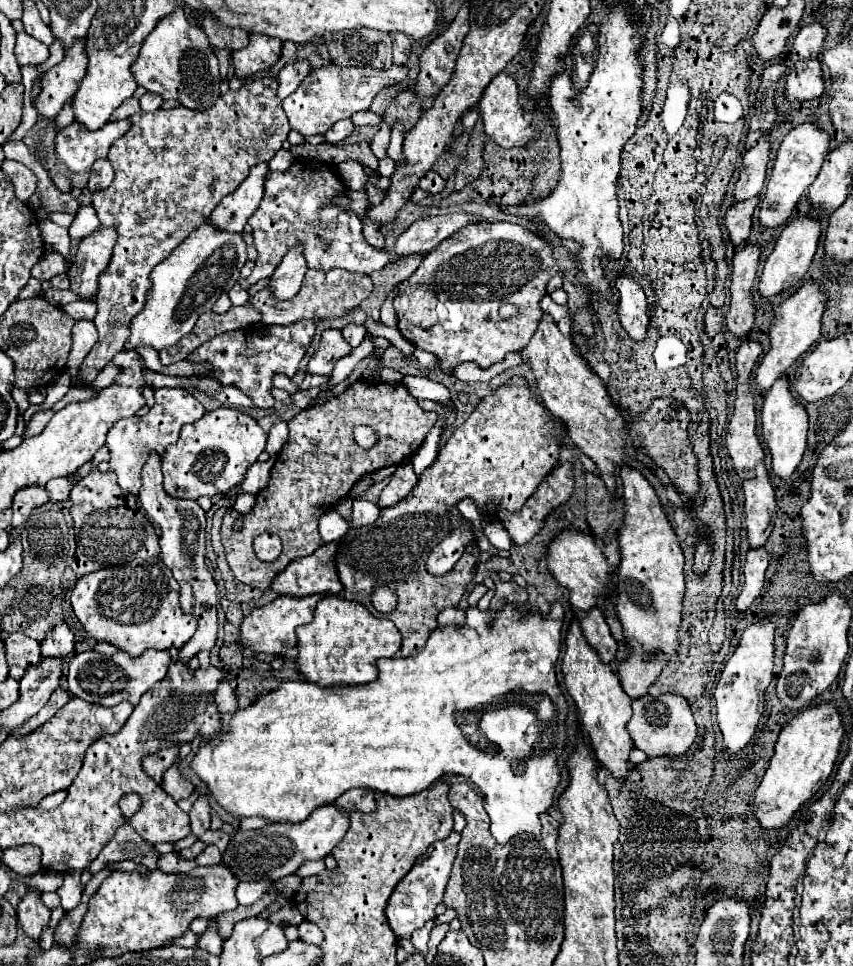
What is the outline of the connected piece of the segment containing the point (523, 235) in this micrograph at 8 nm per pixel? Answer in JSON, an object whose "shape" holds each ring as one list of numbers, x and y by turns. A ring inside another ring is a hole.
{"shape":[[500,221,466,227,466,231,458,231,458,235,452,235,450,239,446,239,446,243,440,243,438,251,430,251,430,255,422,259,412,277,400,283,400,293,394,299,398,329,416,349,432,353,438,359,438,369,446,375,454,375,454,369,464,361,472,361,480,369,488,369,494,363,502,361,506,353,520,351,528,345,542,317,540,299,546,295,548,281,558,271,560,267,552,255,548,241,524,229,522,225],[436,291,444,291,442,315,436,311,436,305,440,305],[502,303,512,303,518,309,516,315,502,319,498,315,498,307]]}

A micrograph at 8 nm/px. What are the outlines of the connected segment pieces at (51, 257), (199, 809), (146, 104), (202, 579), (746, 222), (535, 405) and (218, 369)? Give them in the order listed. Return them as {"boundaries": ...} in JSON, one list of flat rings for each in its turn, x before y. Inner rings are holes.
{"boundaries":[[[50,251,50,253,42,255,42,259,34,265,30,275,38,281,50,281,54,275,64,273,64,269,66,269,66,259,60,253]],[[200,795,194,801,192,811,189,812,189,817,192,819,192,835,200,837,206,829,210,828,210,803,208,803,208,797,206,795]],[[144,93,140,97,142,111,154,111,154,109,160,109,160,105,162,105,162,97,156,93]],[[150,453,150,459,142,467,142,487,140,487,140,503,148,515,150,521,158,523,162,529,162,561,170,571,174,573,174,579,180,583,180,599,182,599,182,609,184,611,194,611,198,615,198,631,186,643,186,647,180,649,180,661,188,663,190,657,194,657,200,649,210,649,216,643,216,633,218,633,218,619,216,619,216,607,218,607,218,593,216,593,216,583,206,567,206,545,204,545,204,531,206,531,206,515,202,507,196,501,186,501,186,499,170,499,162,487,162,471,160,471,160,455]],[[758,197,746,199,746,201,738,201,730,207,730,211,726,213,726,229,730,233,730,239,736,247,742,247,748,241,750,229,752,229,752,213,756,209,756,205,760,203]],[[513,377,482,399,472,415,454,429,436,461,420,475,412,495,394,507,382,509,372,527,352,529,340,539,336,567,344,585,344,597,362,603,375,617,385,616,394,621,402,633,402,657,410,657,424,647,428,635,438,627,436,615,444,607,456,607,474,577,480,551,476,543,466,547,466,553,450,573,434,577,424,571,426,551,450,531,448,507,454,507,464,497,472,497,482,513,492,513,498,505,518,511,554,469,566,439,564,423,544,409,526,379],[376,585,392,585,396,589,396,611,383,615,372,606,370,593]],[[302,321,302,323,292,323,286,327,262,327,268,335,260,335,258,331,254,333,246,333,244,329,236,329,236,331,228,331,222,333,214,339,210,339,208,343,204,343,202,347,198,347,198,351,190,353,186,357,186,361,190,363,210,363,212,371,208,373,208,377,216,379,220,385,232,385,238,387,242,393,246,393,256,407,260,409,270,409,274,407,274,397,272,397,272,377,276,373,282,373,286,377,294,377,298,371,298,365,302,361,302,357,306,355,306,349,310,347,314,333,316,333,316,323,314,321]]]}

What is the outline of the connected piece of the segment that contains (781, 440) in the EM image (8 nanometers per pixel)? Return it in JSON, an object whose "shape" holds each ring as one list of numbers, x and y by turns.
{"shape":[[786,375,780,377,768,389,760,415,762,415,762,437,766,439,766,445,772,453,772,469,778,477,786,479,802,461,806,449,806,433,808,433,808,413,804,405,790,393,790,383]]}

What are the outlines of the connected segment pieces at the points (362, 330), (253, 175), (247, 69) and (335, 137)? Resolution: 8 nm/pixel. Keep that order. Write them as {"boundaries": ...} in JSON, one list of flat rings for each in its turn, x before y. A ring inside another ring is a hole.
{"boundaries":[[[348,325,346,329,342,329,342,335,346,337,346,341,352,345,352,347,358,347,362,341,364,341,364,335,366,335,366,327,364,325]],[[268,163,254,165,246,183,222,199,222,203,212,211,208,223,214,223,218,229,240,233,264,197,264,179,268,173]],[[250,35,248,45,244,49,232,51,236,77,250,77,256,71,270,69,278,59,282,51,282,41,266,35]],[[342,119,326,133,326,139,328,139,328,143,340,143,346,137,350,137,352,131,354,131,354,123,350,119]]]}

